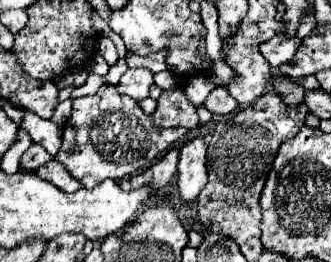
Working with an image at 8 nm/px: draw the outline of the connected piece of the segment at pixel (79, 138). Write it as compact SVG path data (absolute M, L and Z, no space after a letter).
M106 82L96 94L72 102L72 116L64 124L62 148L56 154L56 160L64 162L68 172L86 188L94 188L106 178L122 180L150 168L164 152L170 152L186 140L186 134L186 128L166 130L156 126L152 116L146 116L136 100L120 94L116 86Z

